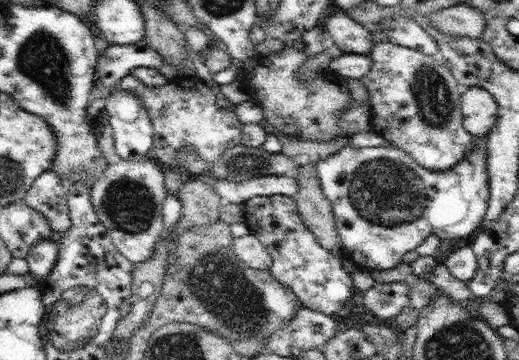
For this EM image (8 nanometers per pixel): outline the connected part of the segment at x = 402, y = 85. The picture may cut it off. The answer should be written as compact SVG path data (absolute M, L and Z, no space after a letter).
M387 40L385 42L379 41L375 44L369 54L372 58L371 71L367 75L360 79L360 82L366 87L367 93L369 94L370 108L374 112L373 117L371 117L372 128L370 131L374 134L381 136L383 139L393 143L396 148L399 148L405 153L409 154L411 158L416 162L417 165L433 170L437 172L438 170L447 170L448 168L453 168L457 166L462 160L464 160L465 155L475 147L473 144L473 135L471 135L463 126L463 116L461 112L461 94L457 89L457 80L451 75L451 71L441 63L439 57L432 57L429 54L425 54L421 50L415 50L409 48L408 46L401 46L391 41Z

